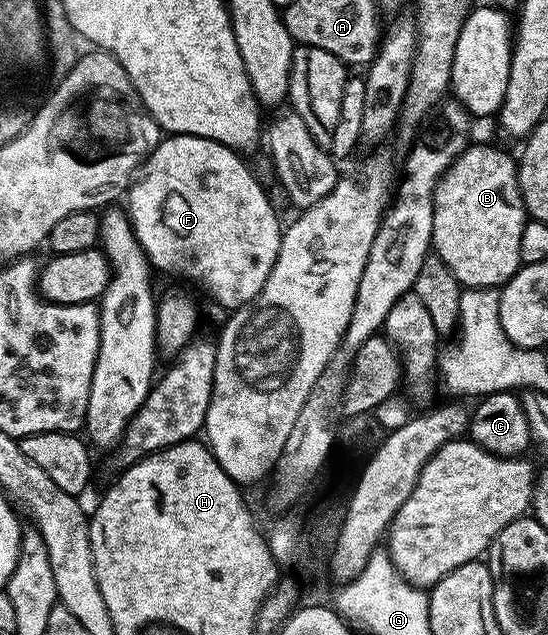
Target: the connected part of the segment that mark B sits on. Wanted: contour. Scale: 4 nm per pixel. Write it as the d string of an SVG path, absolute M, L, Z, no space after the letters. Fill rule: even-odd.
M473 143L462 151L455 163L451 163L451 167L437 184L433 196L433 249L462 286L471 289L501 287L510 281L522 266L519 239L523 239L527 214L521 198L517 166L518 162L514 158L512 161L503 150L495 149L491 145Z

